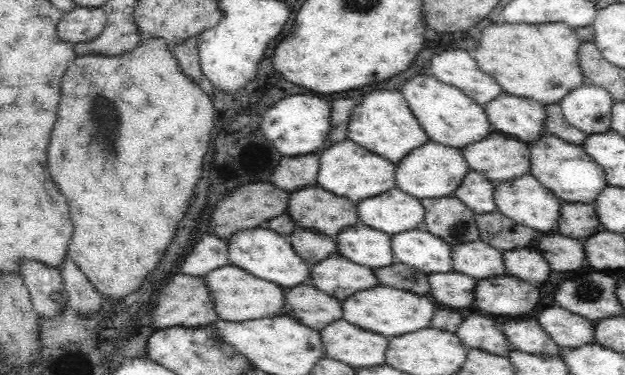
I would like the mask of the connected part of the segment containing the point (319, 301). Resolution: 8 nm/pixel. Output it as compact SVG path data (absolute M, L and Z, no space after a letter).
M308 283L284 289L283 297L284 315L295 318L313 331L342 318L341 302L325 293L317 293L317 289Z

